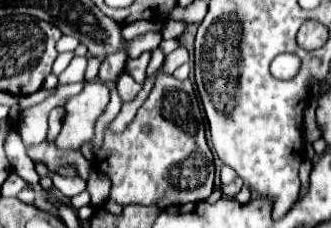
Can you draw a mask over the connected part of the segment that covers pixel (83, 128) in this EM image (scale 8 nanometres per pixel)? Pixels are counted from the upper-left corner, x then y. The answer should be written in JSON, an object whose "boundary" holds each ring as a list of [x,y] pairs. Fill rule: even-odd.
{"boundary":[[[85,82],[83,90],[65,104],[67,116],[61,134],[55,140],[57,148],[79,150],[87,140],[91,140],[95,122],[103,114],[107,102],[109,90],[103,82]]]}

